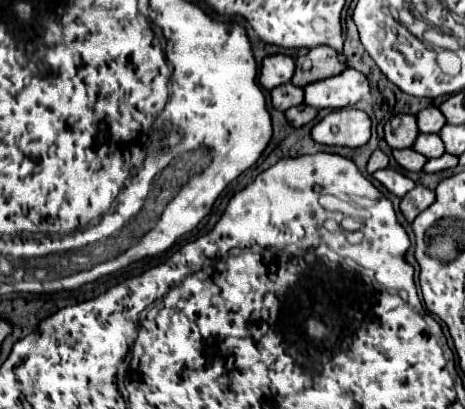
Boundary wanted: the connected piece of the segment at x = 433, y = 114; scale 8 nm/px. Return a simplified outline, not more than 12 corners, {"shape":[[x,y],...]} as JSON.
{"shape":[[438,107],[422,109],[422,133],[440,133],[446,119]]}

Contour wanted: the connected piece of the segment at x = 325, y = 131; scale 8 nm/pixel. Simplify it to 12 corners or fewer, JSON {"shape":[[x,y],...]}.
{"shape":[[354,107],[328,113],[312,129],[326,145],[360,147],[372,133],[370,117]]}

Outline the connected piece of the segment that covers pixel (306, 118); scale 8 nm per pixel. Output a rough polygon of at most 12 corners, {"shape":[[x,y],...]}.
{"shape":[[296,105],[286,111],[294,127],[314,121],[318,109]]}

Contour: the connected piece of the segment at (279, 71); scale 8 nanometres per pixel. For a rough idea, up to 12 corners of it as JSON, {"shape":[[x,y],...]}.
{"shape":[[268,55],[260,83],[266,89],[284,85],[294,75],[294,59]]}

